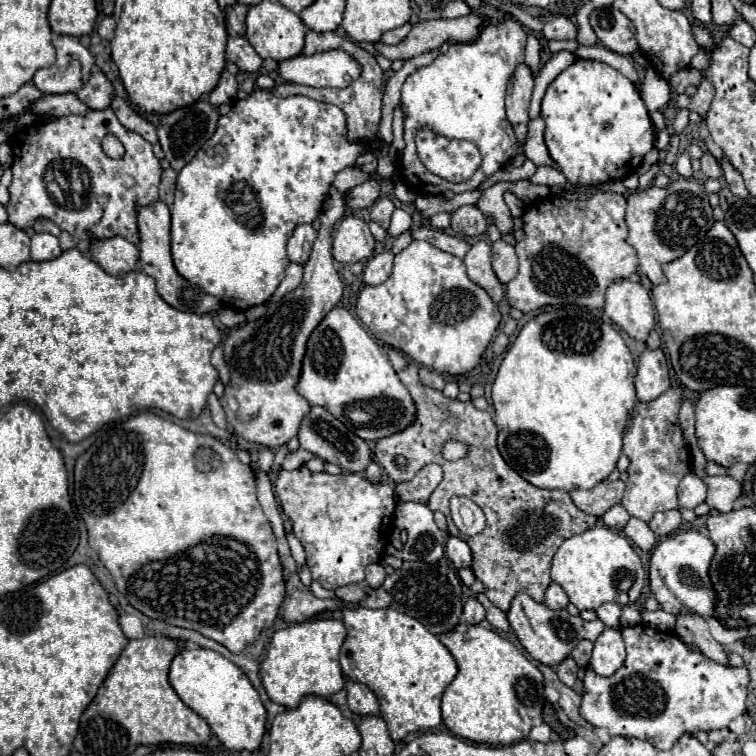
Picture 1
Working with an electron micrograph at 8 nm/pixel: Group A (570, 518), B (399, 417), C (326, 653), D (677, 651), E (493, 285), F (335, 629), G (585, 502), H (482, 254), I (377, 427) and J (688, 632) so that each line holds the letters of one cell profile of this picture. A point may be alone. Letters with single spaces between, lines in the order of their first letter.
A
B I
C F
D
E H
G
J

